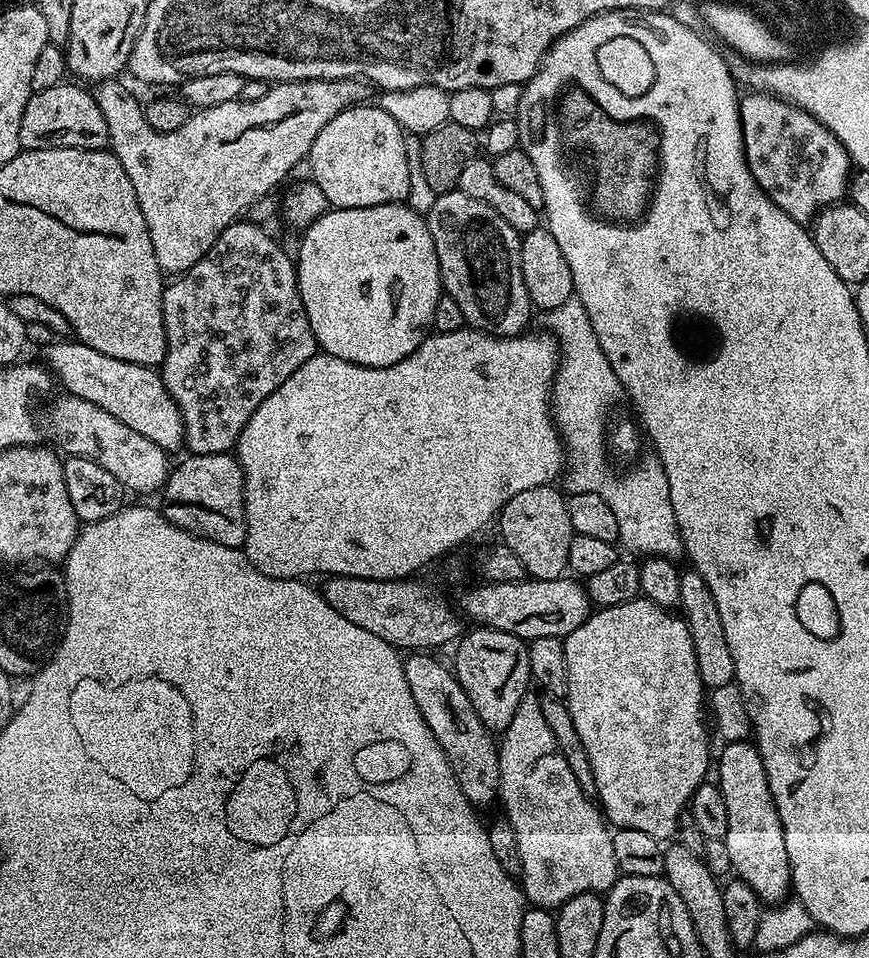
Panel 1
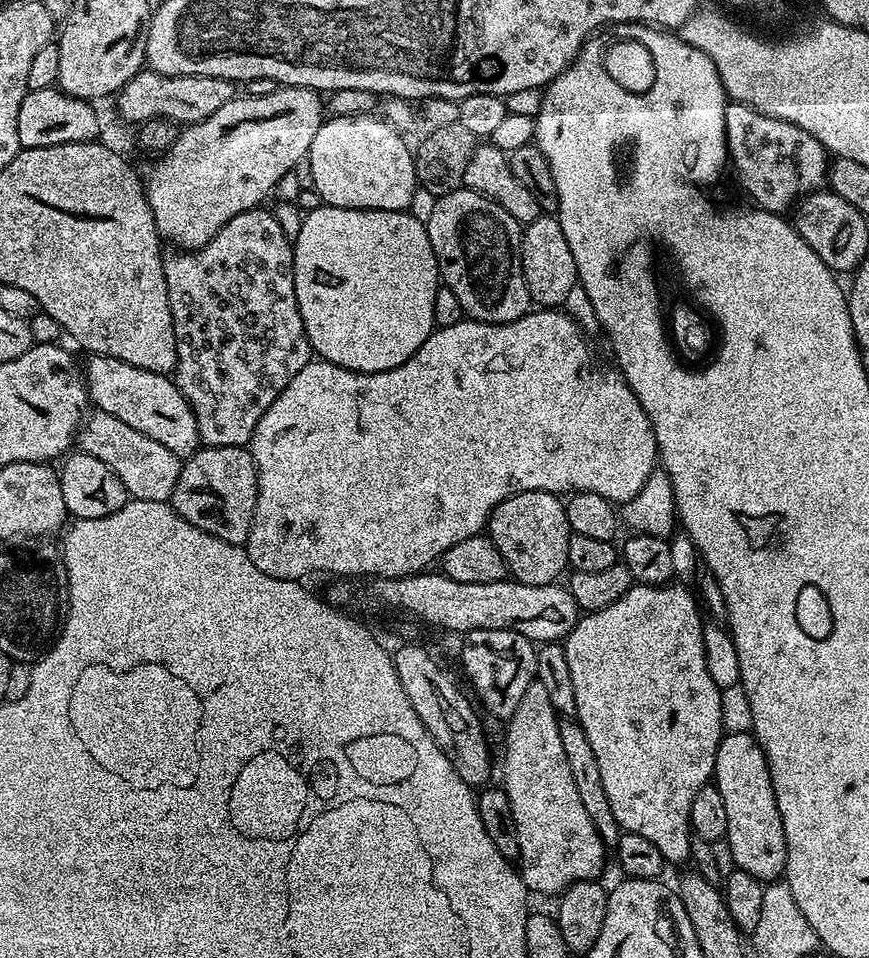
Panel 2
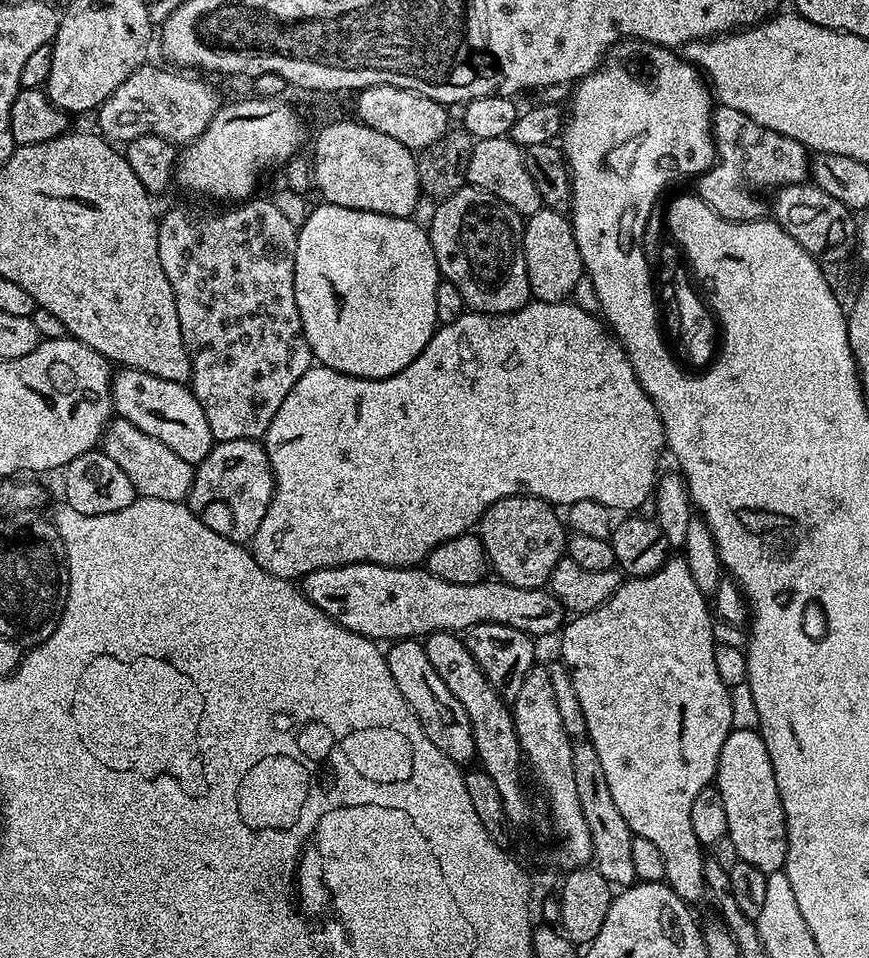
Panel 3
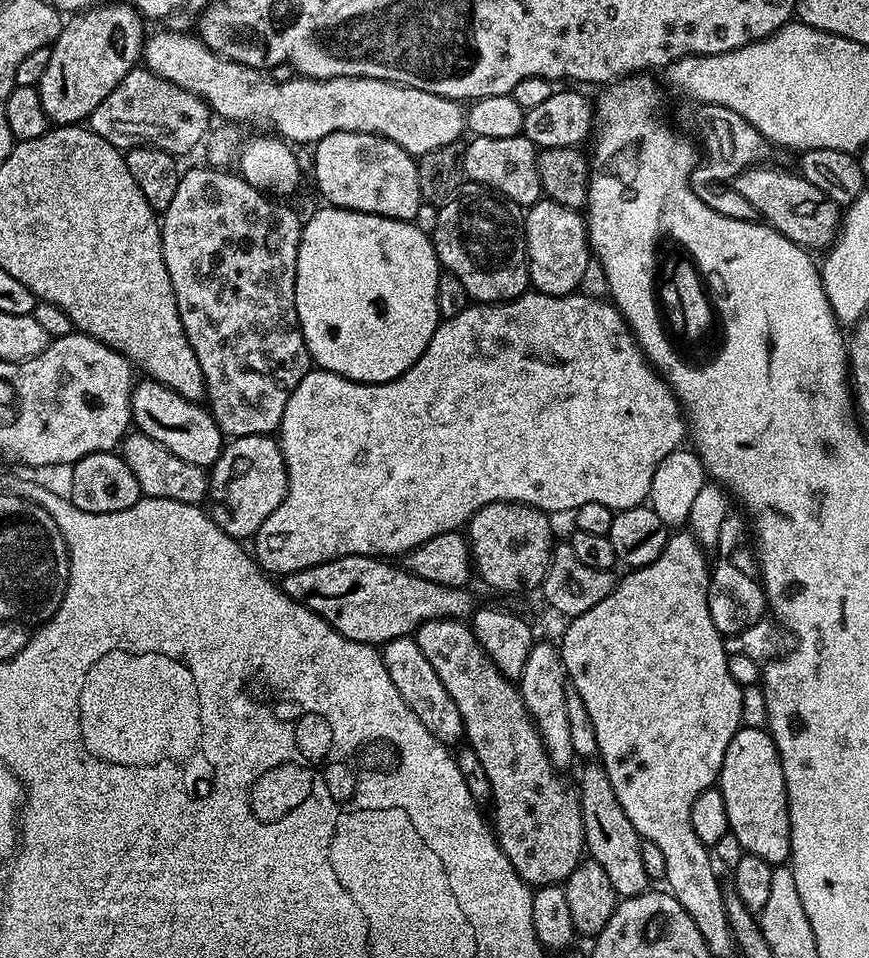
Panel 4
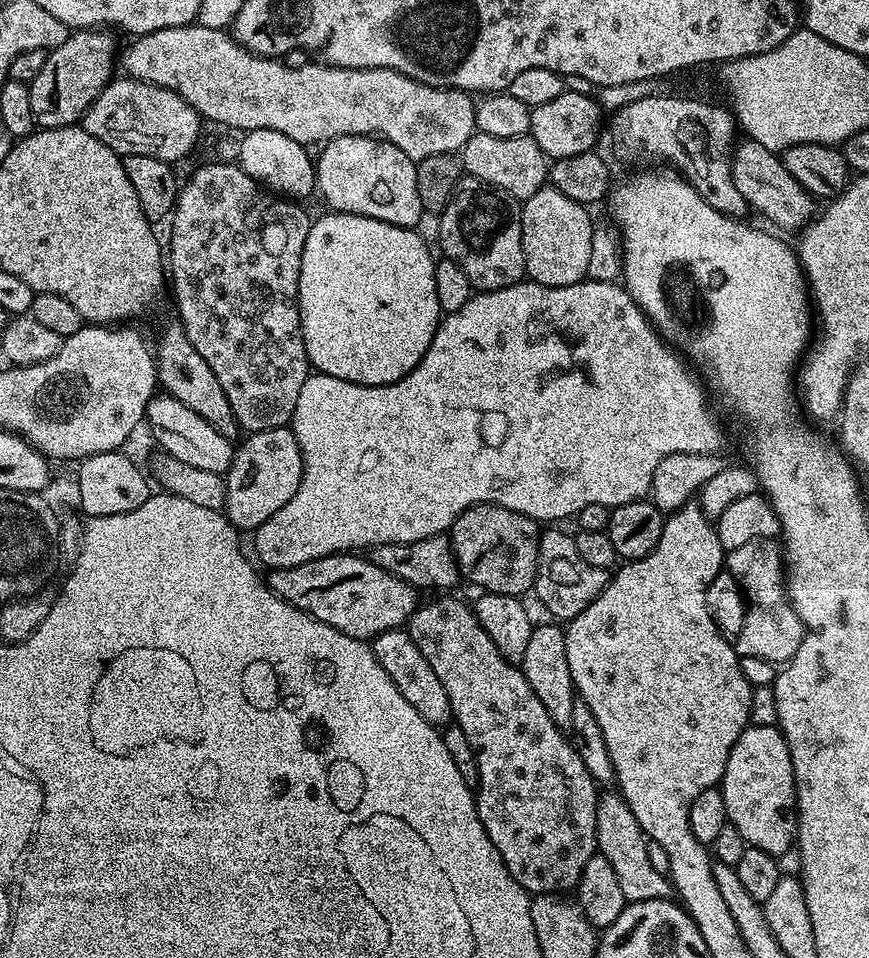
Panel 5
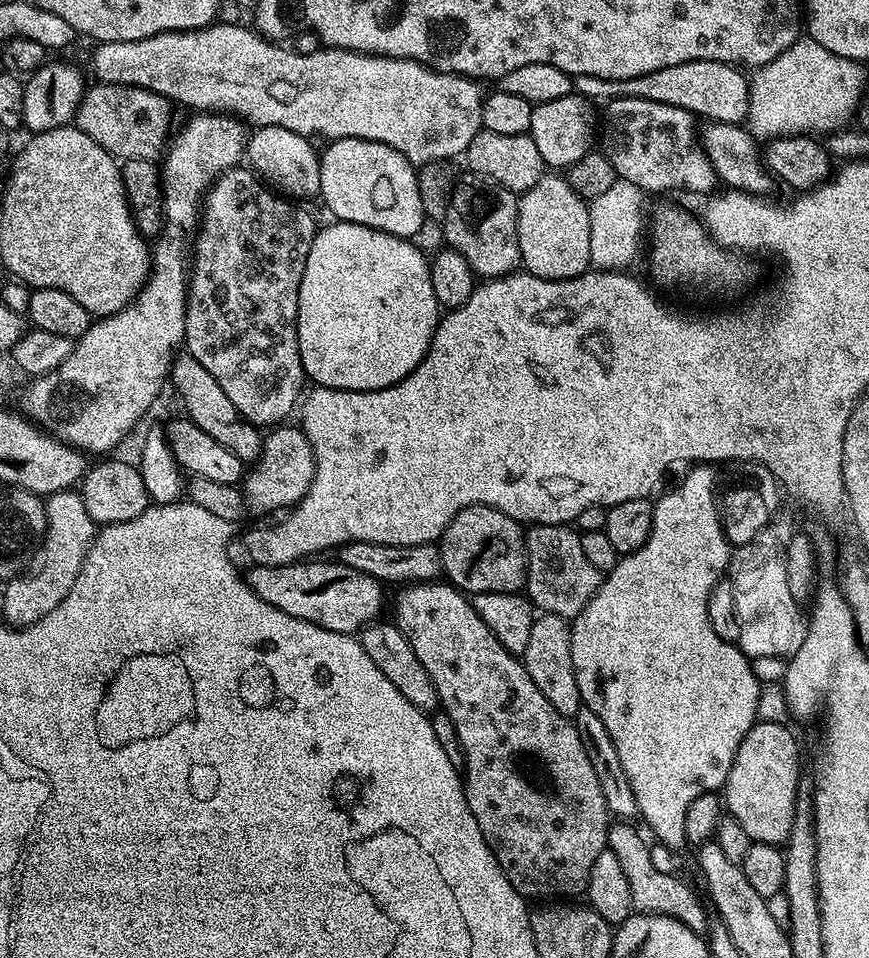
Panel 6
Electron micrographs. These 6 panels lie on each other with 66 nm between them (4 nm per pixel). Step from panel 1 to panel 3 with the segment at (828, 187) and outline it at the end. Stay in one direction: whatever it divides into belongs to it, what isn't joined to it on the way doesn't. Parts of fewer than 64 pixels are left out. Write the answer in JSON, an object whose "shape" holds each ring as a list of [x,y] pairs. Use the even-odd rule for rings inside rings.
{"shape":[[[717,107],[712,113],[712,138],[716,145],[714,163],[695,181],[695,195],[724,220],[746,222],[765,215],[766,204],[752,196],[752,188],[785,188],[788,184],[803,184],[810,176],[810,152],[802,142],[778,134],[766,126],[758,126],[753,118],[739,110]]]}

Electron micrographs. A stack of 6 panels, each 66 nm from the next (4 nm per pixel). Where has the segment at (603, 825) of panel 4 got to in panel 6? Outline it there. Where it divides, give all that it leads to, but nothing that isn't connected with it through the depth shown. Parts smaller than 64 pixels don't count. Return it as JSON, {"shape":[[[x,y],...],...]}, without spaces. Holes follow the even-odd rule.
{"shape":[[[628,822],[613,823],[608,829],[607,851],[616,855],[618,863],[622,865],[622,870],[626,873],[633,909],[636,912],[672,916],[678,922],[688,926],[690,930],[701,934],[707,933],[710,928],[710,919],[708,920],[709,909],[706,907],[705,901],[702,898],[700,901],[695,890],[686,881],[680,880],[679,875],[662,874],[654,867],[654,862],[650,859],[649,841],[646,842],[640,837],[641,829],[639,827],[636,829],[631,828],[632,826]]]}

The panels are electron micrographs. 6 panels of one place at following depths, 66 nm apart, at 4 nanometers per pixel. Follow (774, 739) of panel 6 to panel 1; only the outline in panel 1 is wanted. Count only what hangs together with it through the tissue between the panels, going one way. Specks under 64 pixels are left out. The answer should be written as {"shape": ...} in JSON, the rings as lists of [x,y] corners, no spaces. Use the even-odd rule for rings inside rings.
{"shape":[[[739,740],[733,744],[725,743],[724,749],[720,752],[720,765],[715,765],[714,772],[717,772],[718,783],[722,790],[722,798],[726,798],[726,810],[730,810],[730,826],[726,826],[726,834],[723,842],[727,852],[730,854],[732,872],[739,879],[745,880],[758,894],[758,898],[765,905],[773,906],[789,899],[792,892],[792,871],[786,854],[786,838],[782,830],[782,822],[778,818],[778,810],[772,801],[772,795],[766,782],[766,770],[762,766],[760,751],[755,743],[748,740]]]}

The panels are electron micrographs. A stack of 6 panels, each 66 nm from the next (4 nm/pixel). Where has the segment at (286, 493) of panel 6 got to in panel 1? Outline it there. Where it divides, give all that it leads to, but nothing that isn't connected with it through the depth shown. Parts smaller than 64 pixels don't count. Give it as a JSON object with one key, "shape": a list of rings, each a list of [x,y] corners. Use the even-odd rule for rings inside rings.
{"shape":[[[185,455],[180,465],[173,467],[164,483],[162,511],[174,526],[195,536],[218,542],[222,546],[243,549],[248,533],[244,509],[244,468],[235,455]]]}

